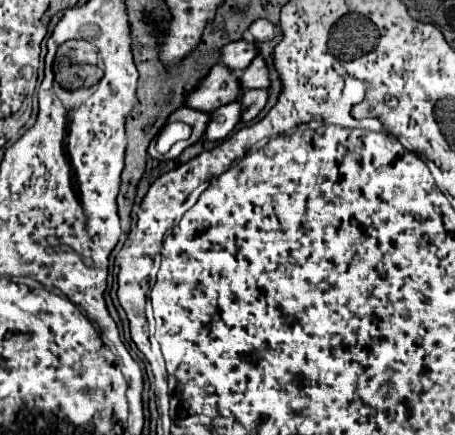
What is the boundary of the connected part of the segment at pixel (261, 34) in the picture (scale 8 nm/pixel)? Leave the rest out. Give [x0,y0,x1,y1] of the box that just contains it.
[248,20,274,42]

